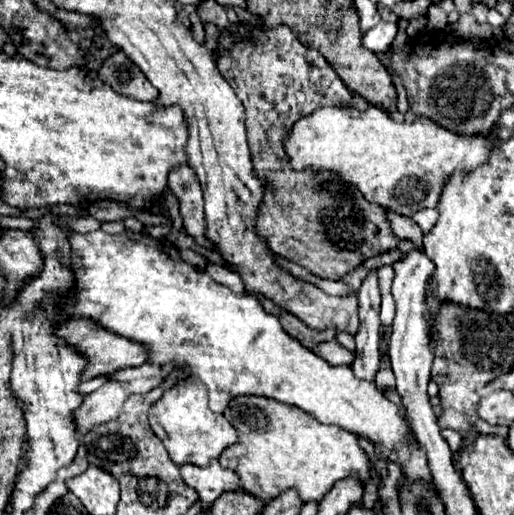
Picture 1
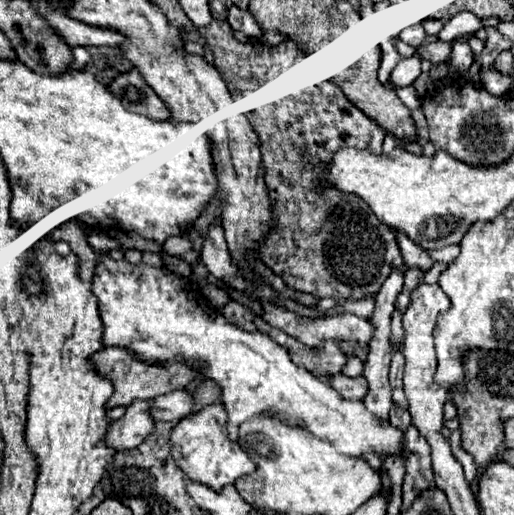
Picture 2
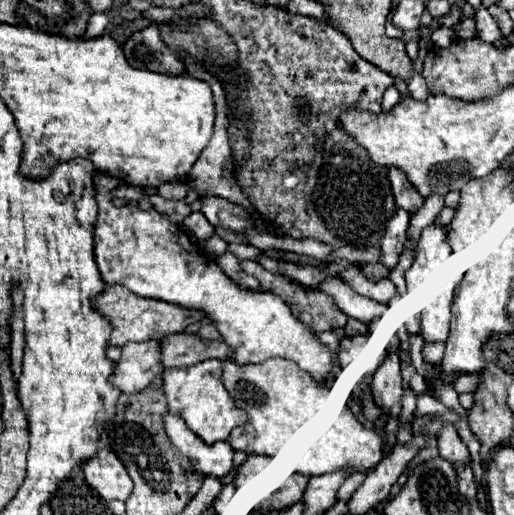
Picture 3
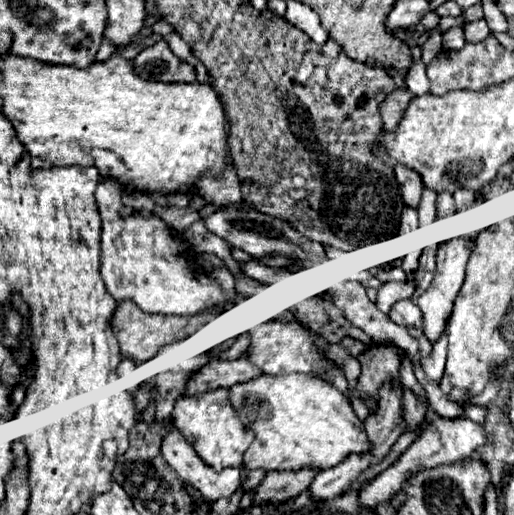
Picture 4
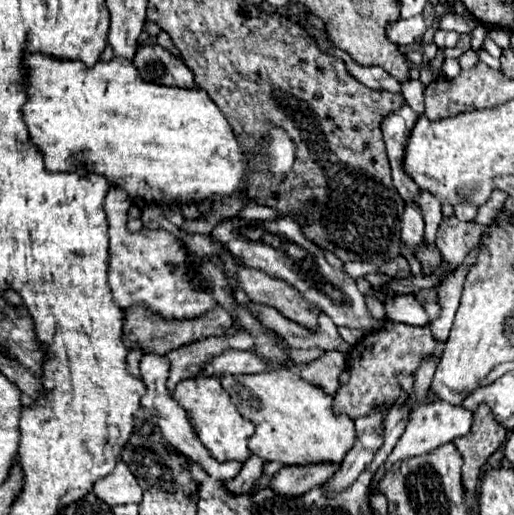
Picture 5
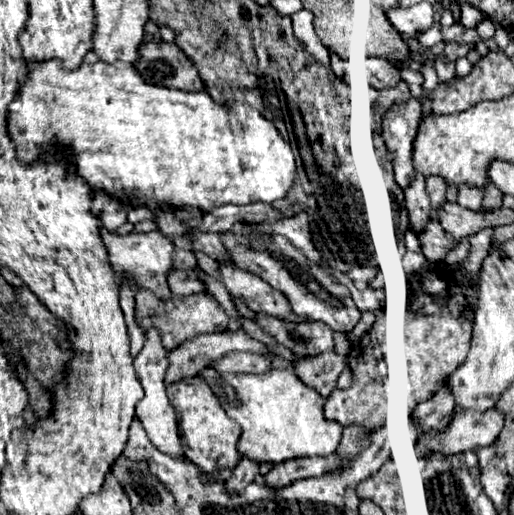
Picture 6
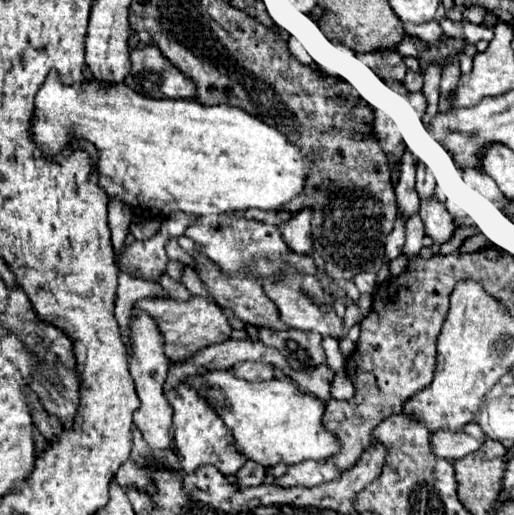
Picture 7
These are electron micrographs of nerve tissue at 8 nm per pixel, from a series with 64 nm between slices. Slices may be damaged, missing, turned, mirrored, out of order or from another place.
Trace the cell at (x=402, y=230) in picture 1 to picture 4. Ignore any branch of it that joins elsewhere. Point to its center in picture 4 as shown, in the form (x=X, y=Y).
(x=411, y=183)

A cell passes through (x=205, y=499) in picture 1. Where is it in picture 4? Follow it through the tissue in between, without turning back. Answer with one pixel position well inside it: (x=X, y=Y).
(x=221, y=485)

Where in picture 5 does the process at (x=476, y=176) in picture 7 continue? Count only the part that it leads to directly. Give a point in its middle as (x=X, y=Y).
(x=465, y=212)

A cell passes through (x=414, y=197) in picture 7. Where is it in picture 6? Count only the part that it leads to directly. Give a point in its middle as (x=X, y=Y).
(x=419, y=203)

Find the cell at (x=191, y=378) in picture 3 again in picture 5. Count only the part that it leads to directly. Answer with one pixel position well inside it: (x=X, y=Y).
(x=221, y=429)

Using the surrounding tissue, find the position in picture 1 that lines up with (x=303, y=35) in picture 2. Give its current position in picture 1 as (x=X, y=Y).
(x=300, y=18)

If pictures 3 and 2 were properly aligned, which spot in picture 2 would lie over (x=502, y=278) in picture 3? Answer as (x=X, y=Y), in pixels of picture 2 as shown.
(x=490, y=310)

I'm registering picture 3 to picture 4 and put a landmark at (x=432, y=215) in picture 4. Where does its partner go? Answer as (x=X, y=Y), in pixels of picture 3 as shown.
(x=423, y=208)

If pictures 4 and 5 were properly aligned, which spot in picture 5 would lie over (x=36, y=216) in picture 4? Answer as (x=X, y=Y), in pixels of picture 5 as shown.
(x=39, y=231)

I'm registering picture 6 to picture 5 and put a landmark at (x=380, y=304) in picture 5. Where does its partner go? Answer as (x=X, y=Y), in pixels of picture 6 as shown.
(x=375, y=304)

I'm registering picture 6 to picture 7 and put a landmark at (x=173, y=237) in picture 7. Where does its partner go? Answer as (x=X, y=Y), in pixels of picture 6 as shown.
(x=176, y=228)

